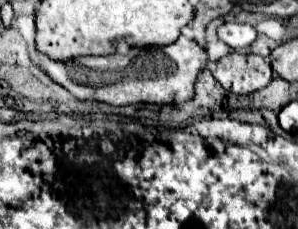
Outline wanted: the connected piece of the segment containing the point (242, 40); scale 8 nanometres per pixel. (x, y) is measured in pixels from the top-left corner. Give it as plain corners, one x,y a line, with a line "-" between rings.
224,23
218,27
218,37
236,51
246,51
256,39
256,29
248,23

